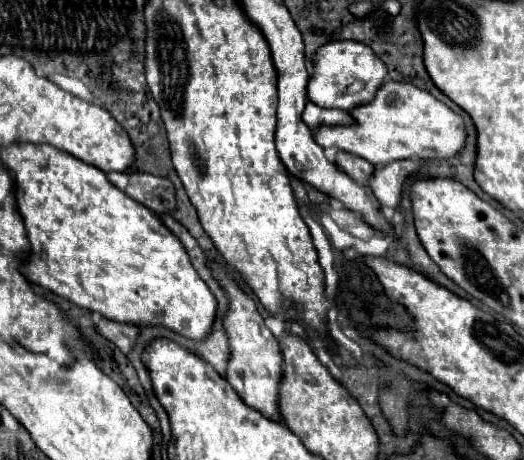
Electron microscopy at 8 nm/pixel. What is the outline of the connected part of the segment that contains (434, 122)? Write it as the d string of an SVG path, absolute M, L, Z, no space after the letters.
M409 82L383 84L373 102L351 110L355 126L321 126L315 140L323 146L337 146L343 152L361 156L371 164L389 164L395 160L423 158L423 160L451 160L467 142L467 128L463 118L443 102L435 100L427 90Z

